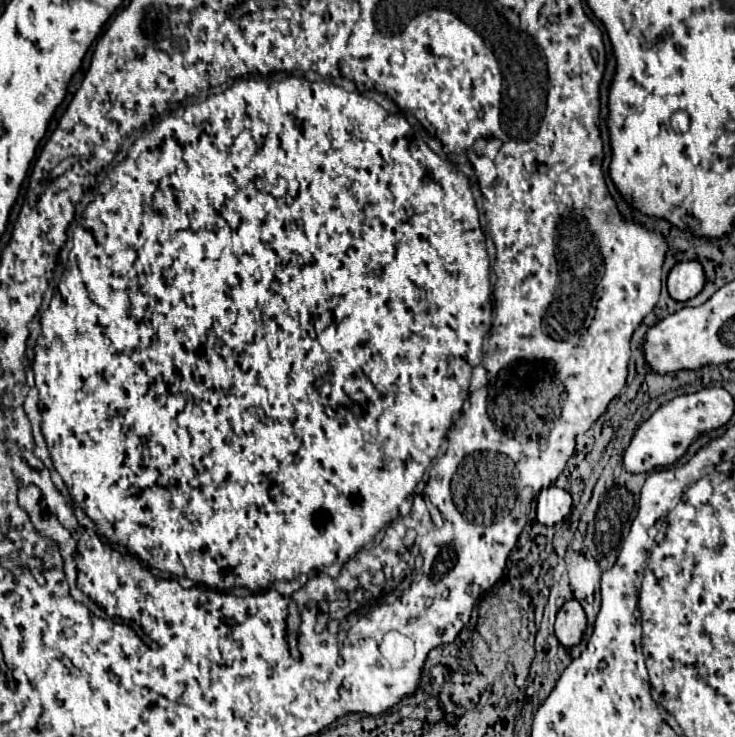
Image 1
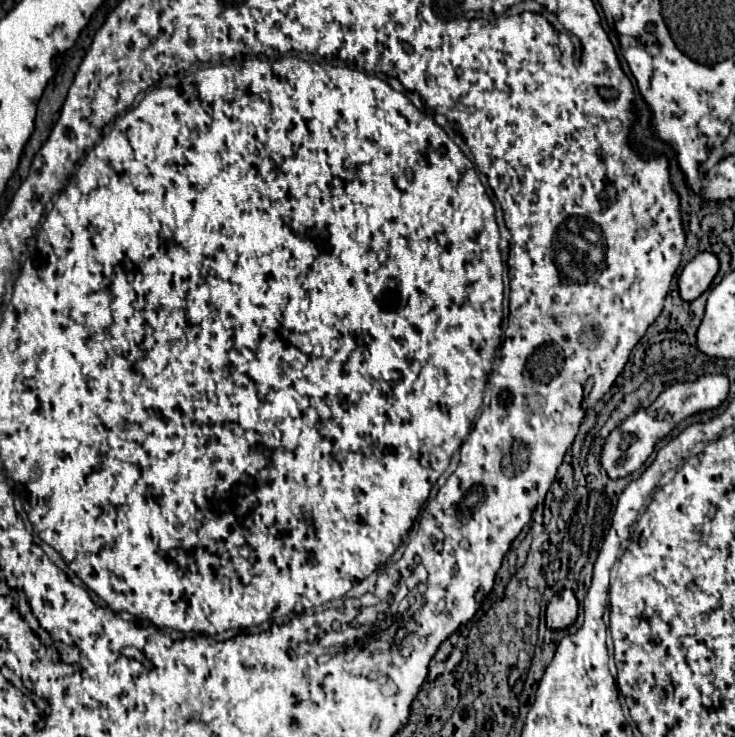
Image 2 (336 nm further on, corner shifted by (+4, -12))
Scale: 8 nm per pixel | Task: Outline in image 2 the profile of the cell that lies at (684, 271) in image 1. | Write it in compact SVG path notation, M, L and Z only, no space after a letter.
M700 252L692 258L678 276L678 290L682 300L696 300L714 280L718 272L718 258L710 252Z

